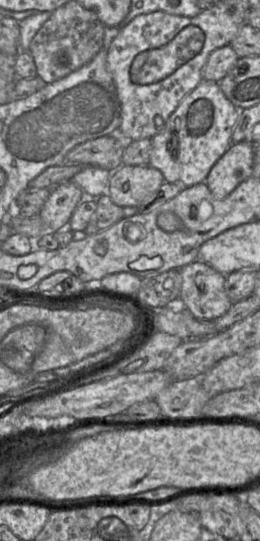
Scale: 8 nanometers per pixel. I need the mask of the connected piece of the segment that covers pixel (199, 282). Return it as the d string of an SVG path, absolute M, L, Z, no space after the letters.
M201 260L181 268L181 275L179 302L195 318L214 321L231 308L224 289L226 275Z

